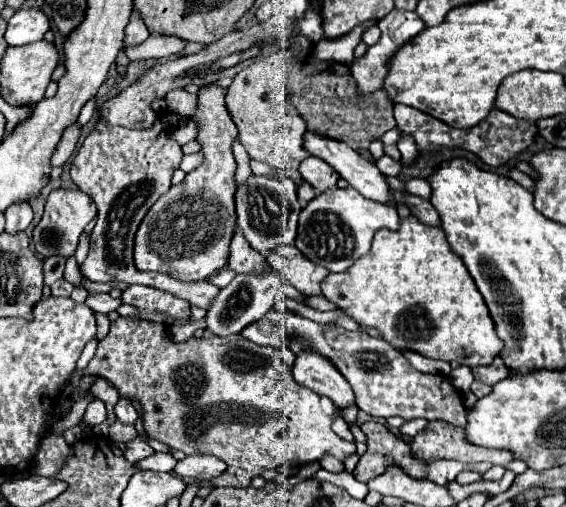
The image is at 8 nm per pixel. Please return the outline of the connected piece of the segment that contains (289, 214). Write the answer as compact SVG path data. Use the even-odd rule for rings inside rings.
M250 175L244 185L238 185L236 201L236 225L242 229L248 243L262 255L276 249L278 245L292 243L296 239L296 225L300 215L300 203L296 195L298 185L288 177L264 177Z

